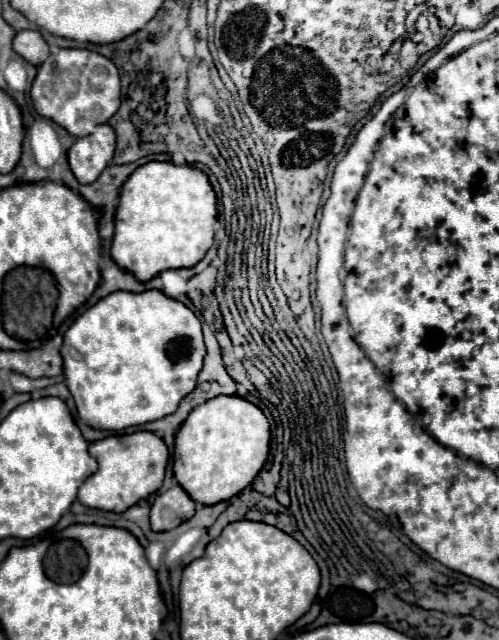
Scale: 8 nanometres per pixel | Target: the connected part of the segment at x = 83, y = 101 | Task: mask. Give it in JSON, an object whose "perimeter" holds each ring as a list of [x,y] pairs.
{"perimeter":[[[59,49],[39,65],[37,77],[31,87],[31,101],[39,115],[53,119],[65,127],[73,137],[91,135],[101,123],[119,109],[119,73],[111,59],[87,49]]]}

